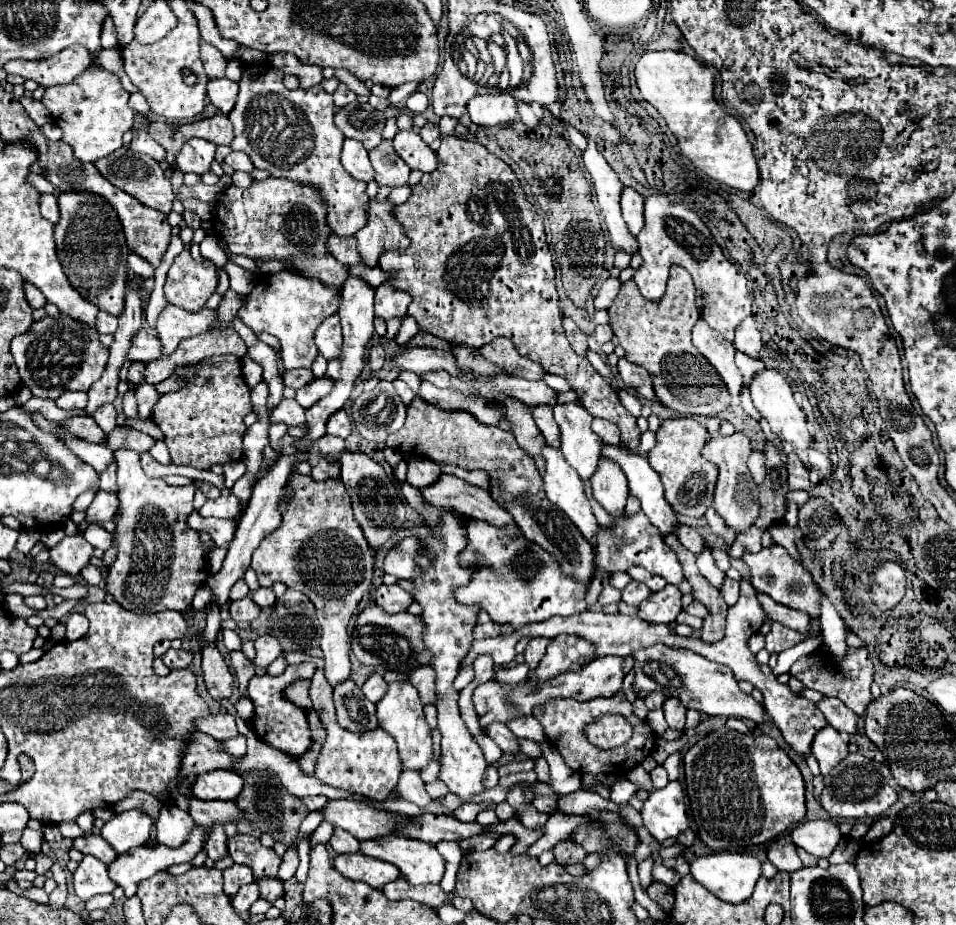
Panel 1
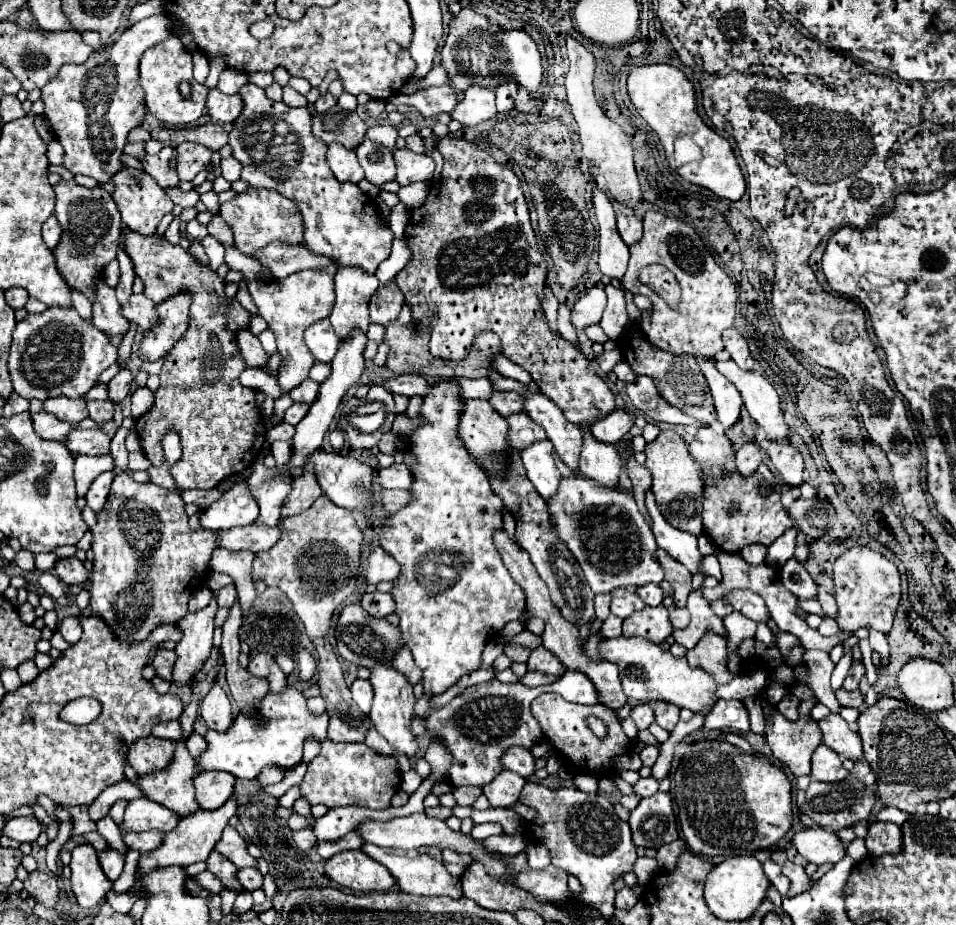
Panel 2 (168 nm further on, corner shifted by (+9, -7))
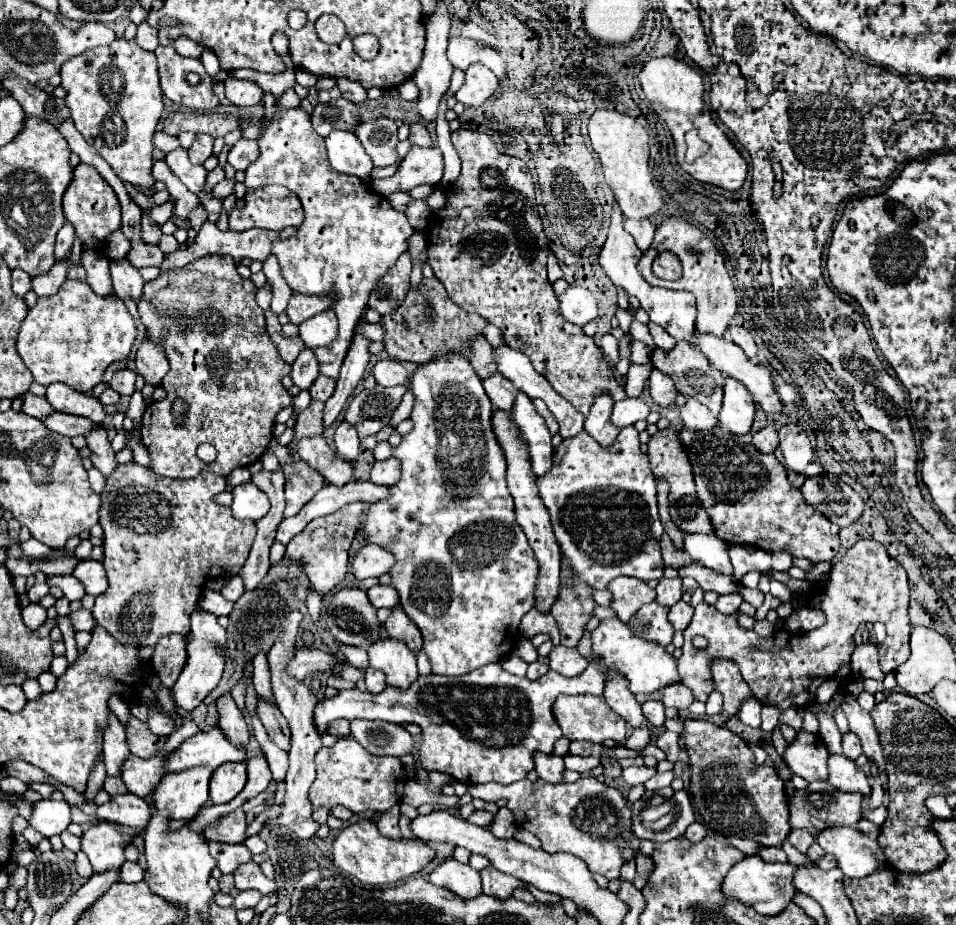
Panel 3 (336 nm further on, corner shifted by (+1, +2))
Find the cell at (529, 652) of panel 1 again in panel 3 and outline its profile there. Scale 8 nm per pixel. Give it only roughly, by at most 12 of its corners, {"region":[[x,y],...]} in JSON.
{"region":[[574,647],[552,649],[550,669],[580,675],[588,661]]}

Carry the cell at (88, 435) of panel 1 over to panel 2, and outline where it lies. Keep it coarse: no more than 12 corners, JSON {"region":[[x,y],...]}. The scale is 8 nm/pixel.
{"region":[[50,412],[32,414],[34,430],[44,440],[66,442],[72,424]]}

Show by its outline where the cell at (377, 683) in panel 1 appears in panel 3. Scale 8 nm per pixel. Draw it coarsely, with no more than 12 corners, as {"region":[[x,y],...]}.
{"region":[[368,667],[364,679],[370,693],[386,689],[386,675]]}

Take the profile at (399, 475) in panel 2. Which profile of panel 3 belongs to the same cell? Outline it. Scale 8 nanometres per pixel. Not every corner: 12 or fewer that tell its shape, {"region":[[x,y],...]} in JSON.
{"region":[[392,457],[376,461],[370,481],[390,487],[400,479],[400,463]]}

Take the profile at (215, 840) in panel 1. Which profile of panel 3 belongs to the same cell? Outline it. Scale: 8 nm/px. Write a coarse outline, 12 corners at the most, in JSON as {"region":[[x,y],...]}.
{"region":[[254,861],[234,871],[240,891],[256,889],[262,895],[278,891],[276,883]]}

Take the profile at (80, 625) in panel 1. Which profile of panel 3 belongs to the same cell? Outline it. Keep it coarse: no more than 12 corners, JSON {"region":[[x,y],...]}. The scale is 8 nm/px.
{"region":[[86,609],[70,613],[76,631],[92,631],[96,621]]}

